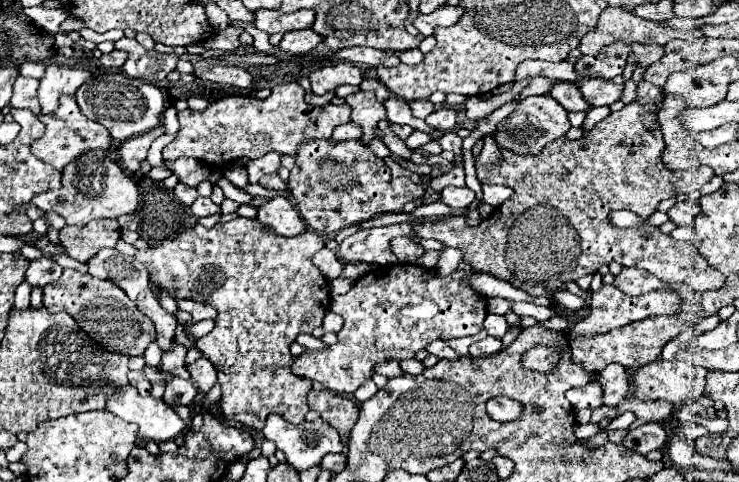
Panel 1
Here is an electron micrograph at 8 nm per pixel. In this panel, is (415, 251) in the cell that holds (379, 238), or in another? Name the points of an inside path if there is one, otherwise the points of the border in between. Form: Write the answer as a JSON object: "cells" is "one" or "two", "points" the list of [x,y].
{"cells":"two","points":[[397,262],[396,256],[391,252],[390,249],[390,241],[392,239],[395,239],[397,236],[411,237]]}

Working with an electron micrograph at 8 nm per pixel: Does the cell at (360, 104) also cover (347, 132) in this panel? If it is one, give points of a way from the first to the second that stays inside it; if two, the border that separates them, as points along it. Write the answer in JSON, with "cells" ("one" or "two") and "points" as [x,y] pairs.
{"cells":"two","points":[[351,122],[358,124],[362,128],[362,136],[360,139]]}

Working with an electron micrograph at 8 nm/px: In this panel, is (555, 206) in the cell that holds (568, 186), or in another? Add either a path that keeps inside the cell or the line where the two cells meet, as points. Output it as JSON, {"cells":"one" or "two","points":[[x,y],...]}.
{"cells":"one","points":[[559,195]]}

